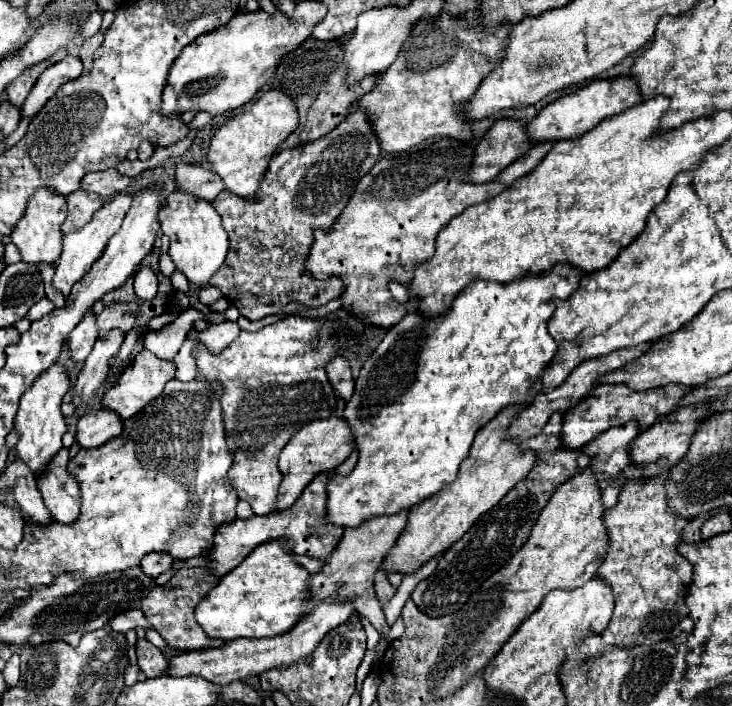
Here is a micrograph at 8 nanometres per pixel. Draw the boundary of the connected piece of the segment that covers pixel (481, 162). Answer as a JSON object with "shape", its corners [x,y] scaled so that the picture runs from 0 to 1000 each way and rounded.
{"shape":[[[682,167],[649,210],[652,227],[646,227],[641,255],[649,261],[676,255],[684,241],[701,232],[723,210],[725,195],[720,178],[706,167]]]}

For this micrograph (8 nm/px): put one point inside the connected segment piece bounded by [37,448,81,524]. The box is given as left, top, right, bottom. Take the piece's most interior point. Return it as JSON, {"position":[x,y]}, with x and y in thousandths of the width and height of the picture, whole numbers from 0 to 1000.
{"position":[82,694]}

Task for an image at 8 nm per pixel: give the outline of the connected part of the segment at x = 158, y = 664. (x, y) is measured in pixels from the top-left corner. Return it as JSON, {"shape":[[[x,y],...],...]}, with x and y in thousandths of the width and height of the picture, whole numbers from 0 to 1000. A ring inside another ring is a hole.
{"shape":[[[190,907],[187,909],[187,932],[190,932],[190,946],[201,960],[214,960],[214,958],[225,958],[231,938],[225,932],[225,926],[212,918],[204,907]]]}

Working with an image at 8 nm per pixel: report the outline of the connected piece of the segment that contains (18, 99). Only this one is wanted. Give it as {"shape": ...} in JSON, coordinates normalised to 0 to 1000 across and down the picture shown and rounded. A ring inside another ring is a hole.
{"shape":[[[61,85],[61,88],[56,88],[56,91],[45,91],[45,96],[37,96],[37,99],[34,99],[34,108],[29,108],[29,110],[23,110],[18,119],[12,119],[12,125],[10,125],[10,142],[12,142],[18,150],[29,153],[31,144],[34,144],[34,139],[40,136],[42,125],[48,122],[51,110],[56,108],[56,102],[64,99],[67,93],[72,93],[72,88],[70,88],[70,85]]]}

